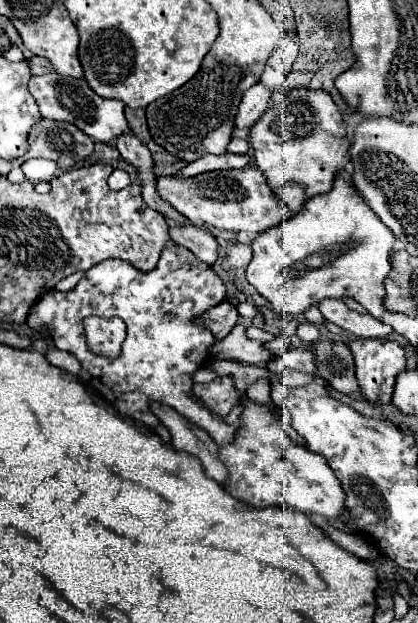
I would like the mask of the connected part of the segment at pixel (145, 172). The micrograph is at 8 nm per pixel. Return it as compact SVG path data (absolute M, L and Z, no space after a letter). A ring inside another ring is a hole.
M134 133L122 135L122 137L118 139L116 147L118 147L122 159L124 159L126 163L130 163L130 165L136 169L136 175L138 175L140 187L142 187L142 199L144 199L150 207L154 207L158 213L162 213L166 219L172 219L172 221L176 221L178 225L184 225L184 223L188 225L188 221L186 221L176 209L172 209L166 201L162 201L160 195L156 193L156 177L154 177L154 173L152 173L152 163L154 163L154 161L152 161L152 155L150 155L148 147L144 147L144 145L134 137Z

